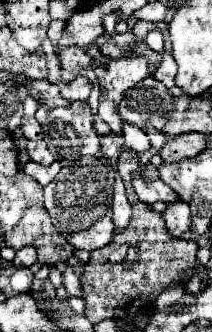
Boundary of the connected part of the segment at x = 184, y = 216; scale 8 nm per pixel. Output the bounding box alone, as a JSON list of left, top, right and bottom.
[163,200,191,238]

